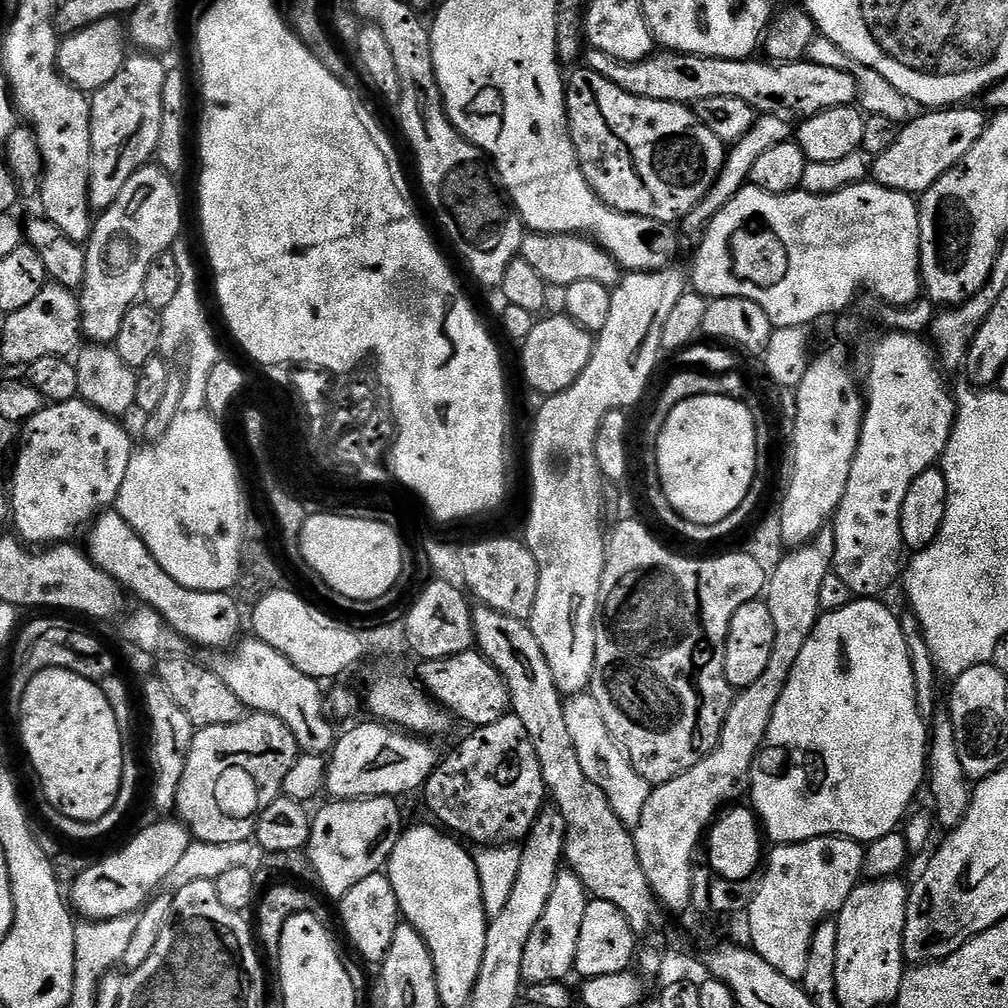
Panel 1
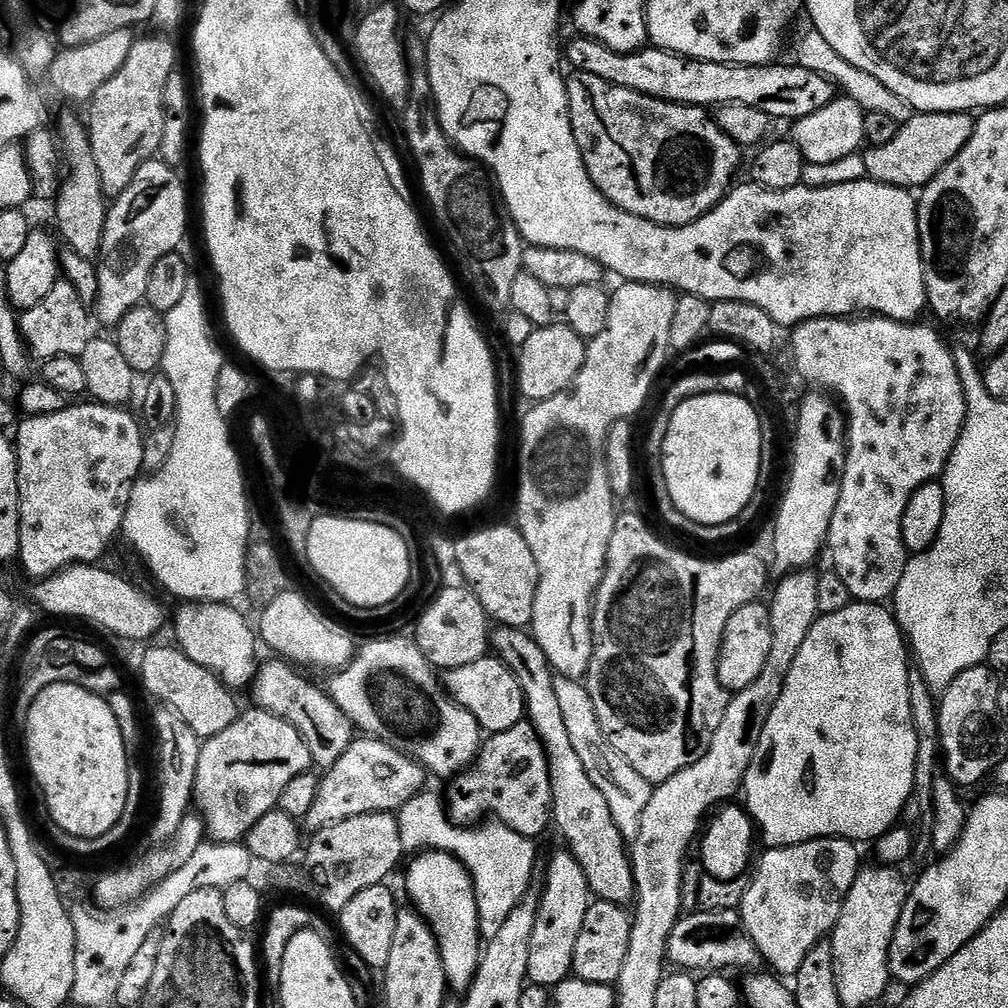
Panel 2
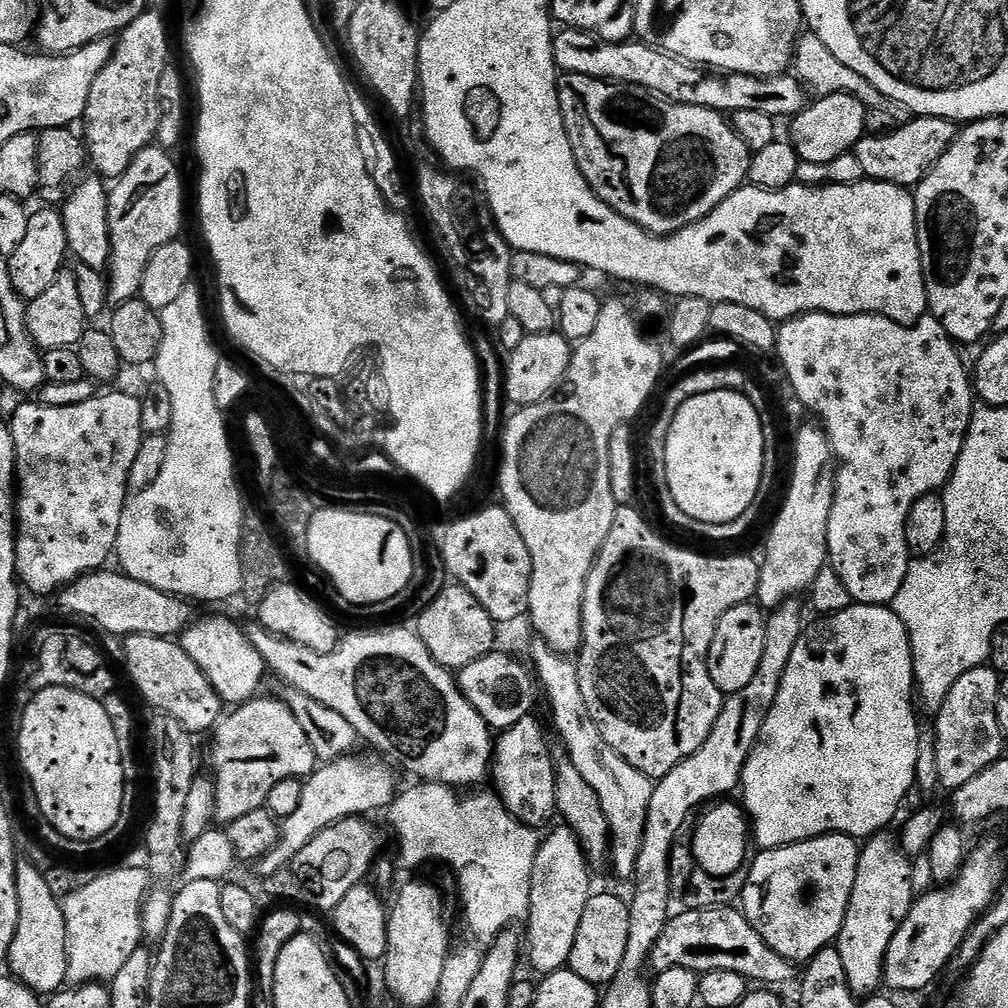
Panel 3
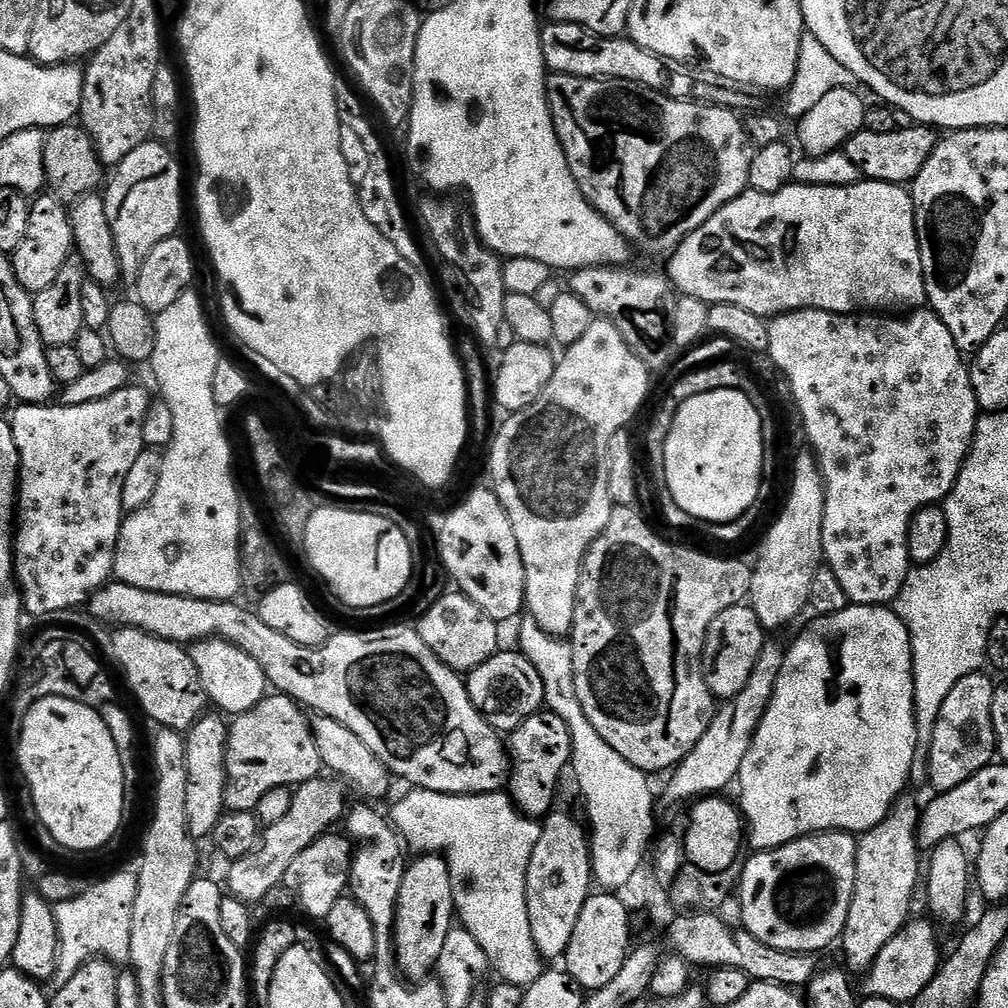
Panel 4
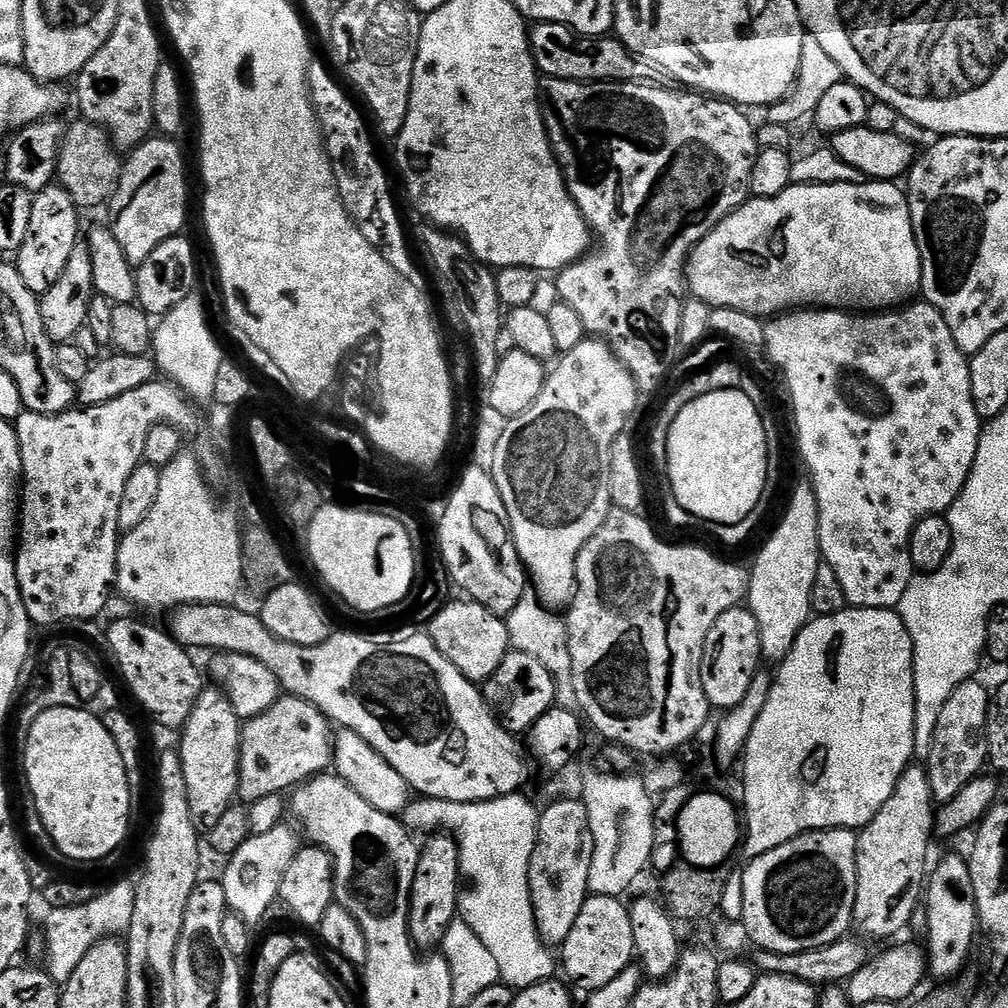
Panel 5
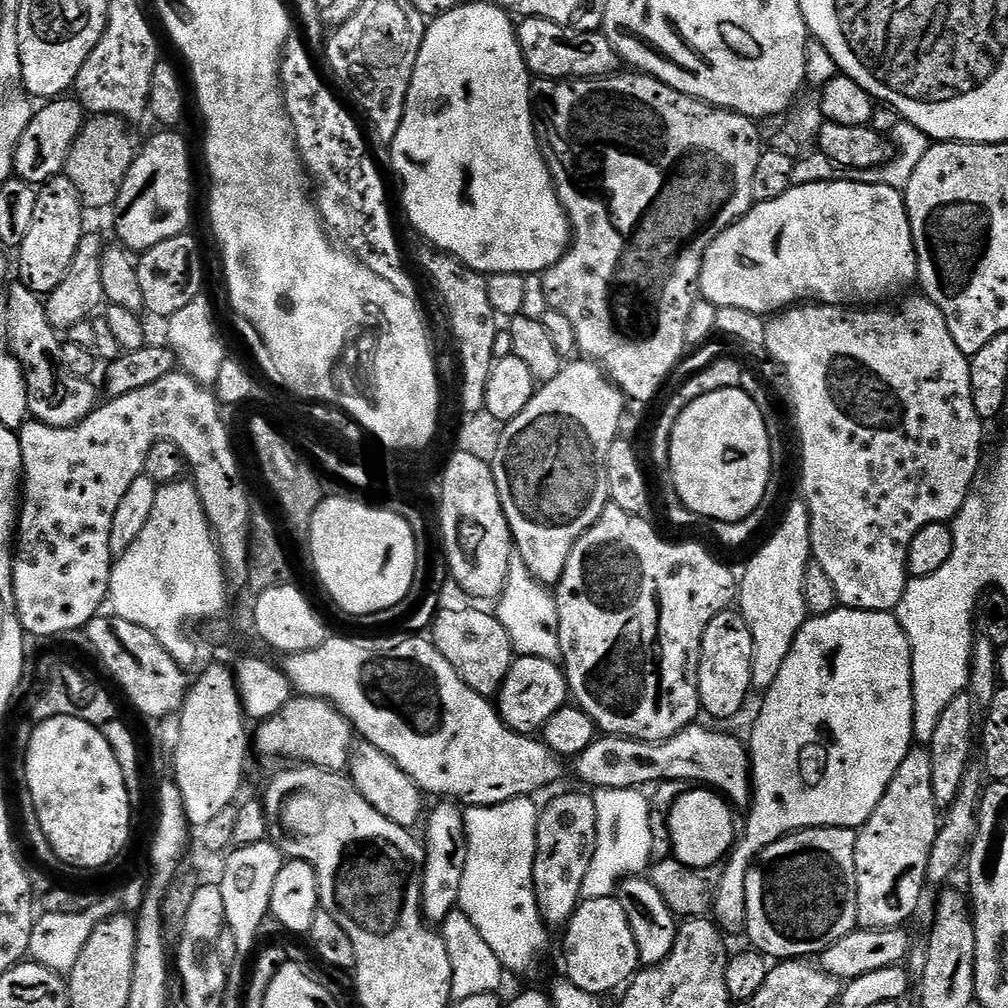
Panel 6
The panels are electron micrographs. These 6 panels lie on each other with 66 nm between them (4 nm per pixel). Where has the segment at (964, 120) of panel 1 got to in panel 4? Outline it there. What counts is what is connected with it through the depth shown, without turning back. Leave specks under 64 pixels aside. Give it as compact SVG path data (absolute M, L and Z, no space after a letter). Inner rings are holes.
M928 126L913 128L897 128L890 134L874 134L873 132L859 132L845 142L842 149L843 159L856 167L861 177L870 180L881 180L887 184L911 185L917 174L926 166L926 158L936 148L937 133Z

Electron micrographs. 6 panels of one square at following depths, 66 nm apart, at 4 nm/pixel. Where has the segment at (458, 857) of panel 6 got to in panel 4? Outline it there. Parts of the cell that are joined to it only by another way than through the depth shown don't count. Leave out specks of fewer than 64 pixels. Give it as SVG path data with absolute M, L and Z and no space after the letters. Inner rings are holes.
M420 854L415 859L405 867L402 890L398 890L394 947L399 971L409 981L423 982L437 971L442 946L454 927L456 907L447 860L439 854Z

